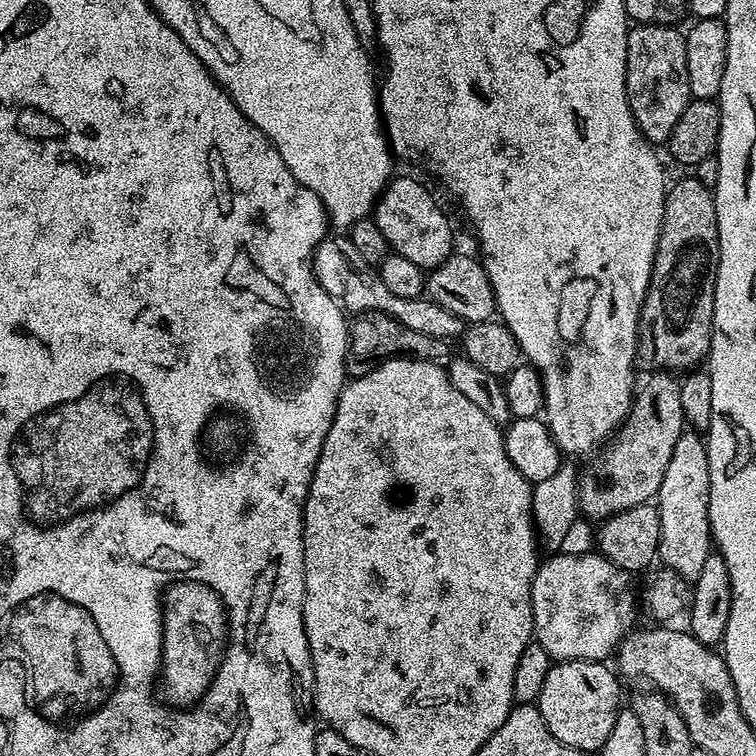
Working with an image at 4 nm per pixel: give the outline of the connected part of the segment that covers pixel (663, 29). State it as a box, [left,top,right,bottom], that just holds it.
[626,23,694,146]

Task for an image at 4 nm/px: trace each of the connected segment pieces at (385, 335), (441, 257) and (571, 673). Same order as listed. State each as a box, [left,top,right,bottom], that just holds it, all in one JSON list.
[[344,312,449,378],[374,175,454,270],[538,660,622,754]]

